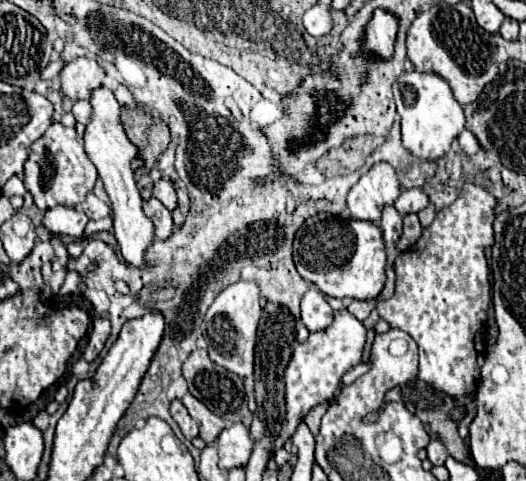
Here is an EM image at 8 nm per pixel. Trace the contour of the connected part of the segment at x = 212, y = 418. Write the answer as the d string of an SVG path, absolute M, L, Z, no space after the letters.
M186 394L182 398L182 404L188 408L188 414L198 422L200 426L200 438L206 444L214 444L216 438L220 436L220 432L226 428L226 422L222 418L218 418L216 414L212 414L200 400L196 400L192 394Z

